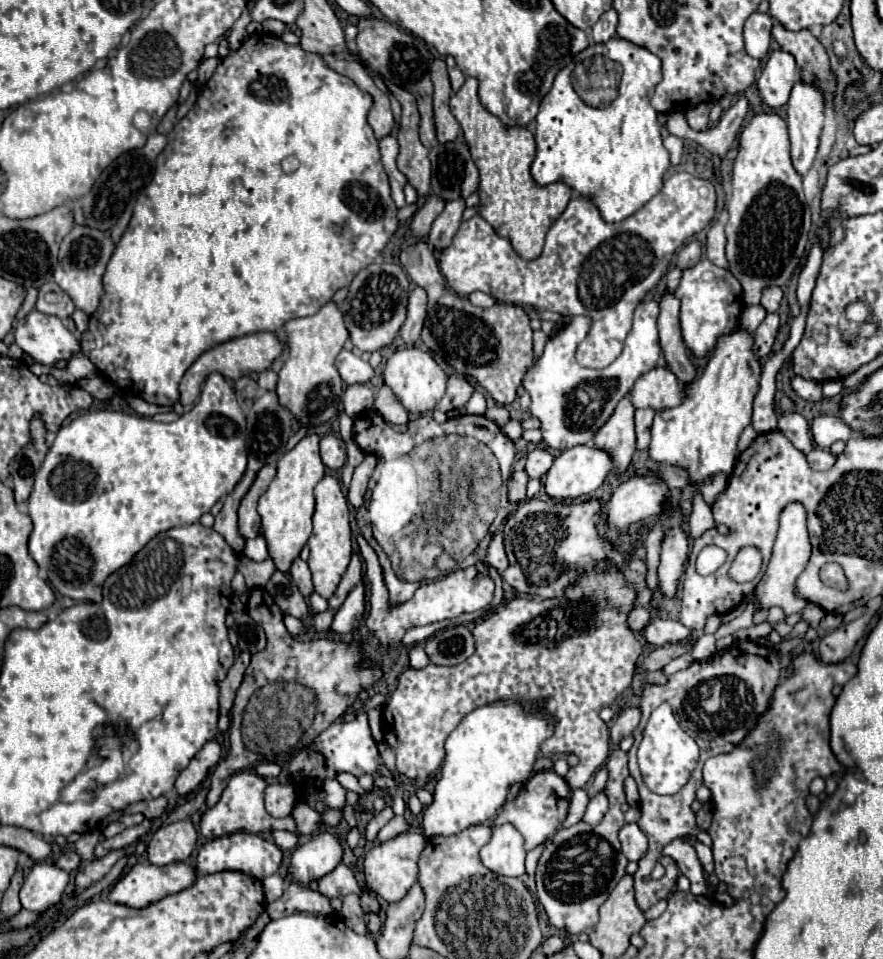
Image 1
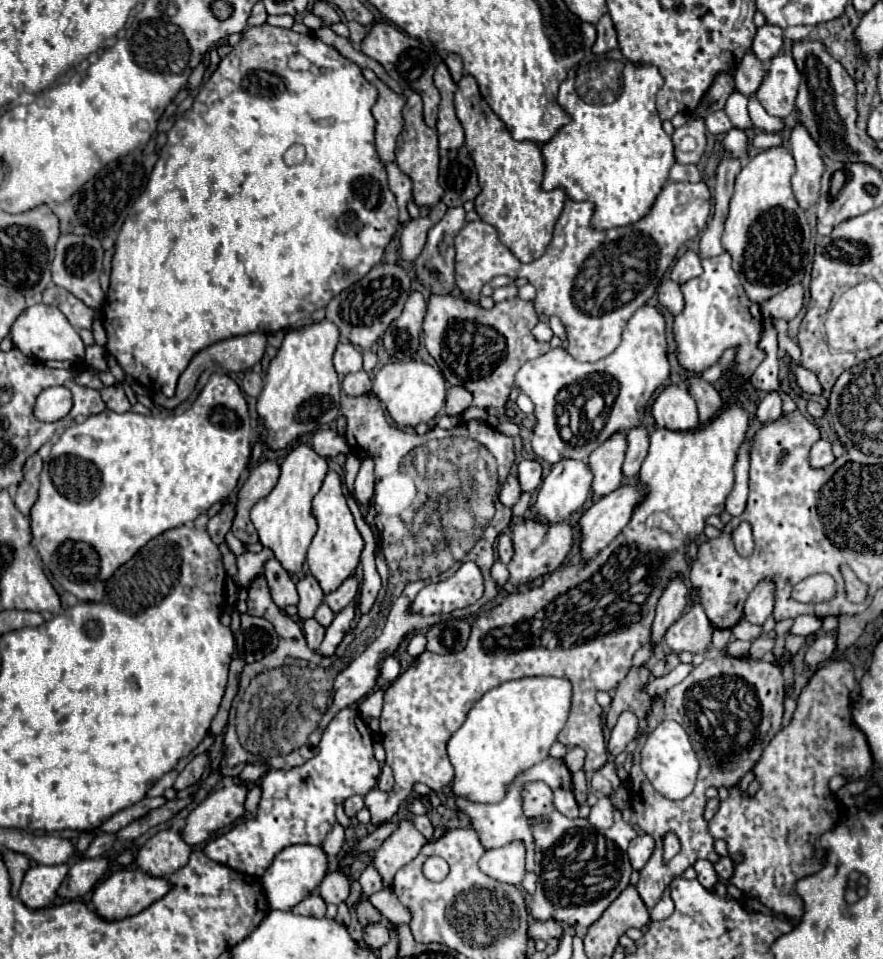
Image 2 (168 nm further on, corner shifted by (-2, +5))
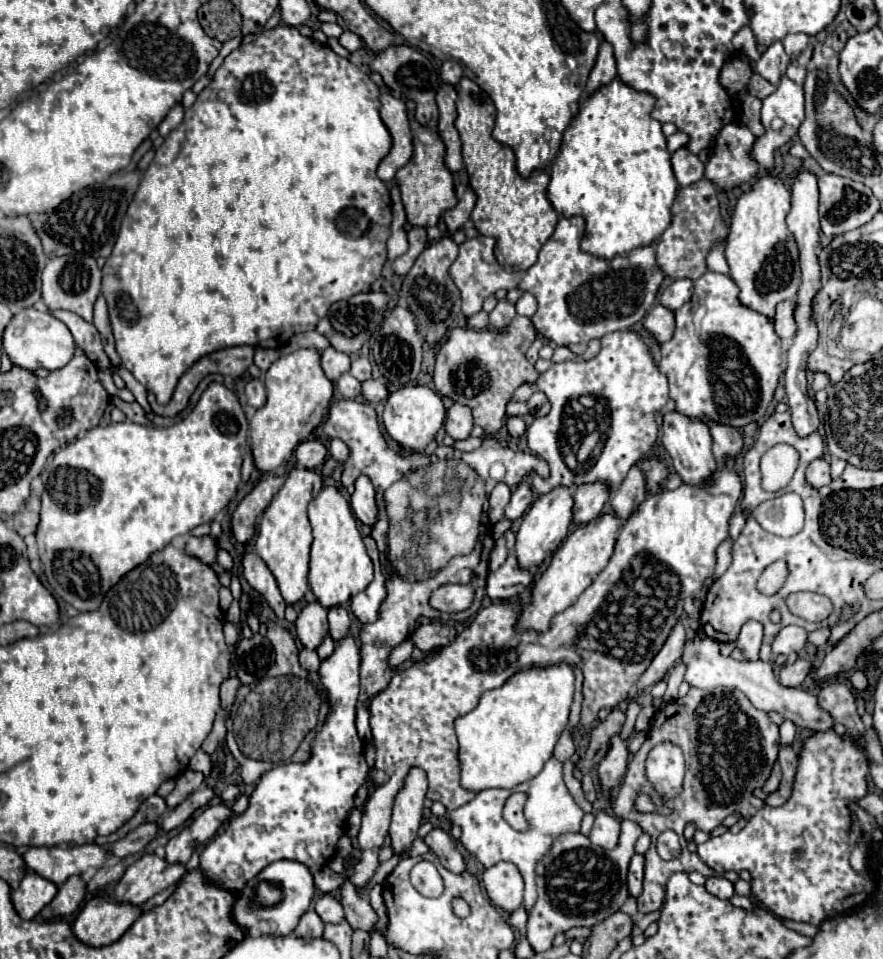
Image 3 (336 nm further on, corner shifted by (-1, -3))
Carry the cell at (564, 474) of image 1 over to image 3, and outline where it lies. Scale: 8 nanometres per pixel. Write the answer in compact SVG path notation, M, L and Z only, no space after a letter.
M557 486L551 492L539 496L531 504L531 508L525 512L519 532L517 532L515 552L517 552L519 564L525 568L535 568L535 566L543 564L553 554L553 550L559 548L563 538L569 534L571 522L573 522L573 492L571 492L571 488Z

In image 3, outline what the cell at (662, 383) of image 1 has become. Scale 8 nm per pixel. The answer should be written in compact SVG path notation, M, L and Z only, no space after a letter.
M673 410L673 412L663 416L661 430L663 430L661 442L663 442L665 450L669 452L669 456L673 460L673 468L681 476L681 480L687 482L687 484L701 484L705 478L709 478L709 474L717 468L717 462L711 454L709 428L701 420L685 416L685 414Z

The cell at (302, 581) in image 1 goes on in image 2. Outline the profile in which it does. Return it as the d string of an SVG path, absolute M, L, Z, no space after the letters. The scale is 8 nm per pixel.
M306 576L298 582L298 616L302 620L308 620L308 618L314 618L314 612L316 608L324 602L324 592L320 590L318 582L312 578L312 576Z

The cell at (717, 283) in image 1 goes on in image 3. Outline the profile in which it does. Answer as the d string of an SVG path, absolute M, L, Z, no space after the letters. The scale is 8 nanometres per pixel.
M705 272L695 280L693 298L675 312L675 318L675 334L671 340L661 344L659 362L661 372L669 378L669 396L677 404L675 410L699 420L711 418L713 422L729 424L733 428L743 428L749 422L763 424L777 388L777 380L785 366L781 340L769 318L743 306L739 302L739 286L731 280L731 276L717 272Z

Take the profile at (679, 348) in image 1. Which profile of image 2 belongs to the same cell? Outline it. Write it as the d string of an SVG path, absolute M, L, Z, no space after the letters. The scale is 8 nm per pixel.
M692 376L686 382L686 388L688 388L690 396L698 404L698 412L700 412L700 422L702 424L712 422L722 412L722 406L726 406L722 396L720 396L720 392L710 382L704 382L698 376Z

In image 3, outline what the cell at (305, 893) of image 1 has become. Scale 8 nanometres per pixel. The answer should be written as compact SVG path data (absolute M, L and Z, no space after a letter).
M313 908L301 916L301 920L295 928L295 934L303 936L303 938L317 938L323 934L323 920L319 918L319 914Z

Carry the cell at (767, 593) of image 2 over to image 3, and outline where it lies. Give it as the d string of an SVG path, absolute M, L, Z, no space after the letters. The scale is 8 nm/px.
M747 620L737 638L737 648L745 654L747 660L759 658L761 638L763 638L763 624L757 620Z

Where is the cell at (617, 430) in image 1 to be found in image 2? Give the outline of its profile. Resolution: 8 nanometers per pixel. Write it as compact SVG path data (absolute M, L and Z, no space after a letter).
M614 434L608 442L604 442L588 460L590 472L594 474L592 478L592 496L602 498L616 490L622 484L622 462L624 462L624 452L626 452L626 436L624 434Z

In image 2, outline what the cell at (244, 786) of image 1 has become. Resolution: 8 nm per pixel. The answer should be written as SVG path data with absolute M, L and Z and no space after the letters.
M232 782L208 794L186 818L182 838L190 846L204 844L216 830L234 824L244 816L246 784Z

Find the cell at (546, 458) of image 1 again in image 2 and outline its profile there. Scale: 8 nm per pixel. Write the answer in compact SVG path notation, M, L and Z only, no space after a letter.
M522 460L518 464L518 480L522 492L534 492L542 482L542 466L536 460Z

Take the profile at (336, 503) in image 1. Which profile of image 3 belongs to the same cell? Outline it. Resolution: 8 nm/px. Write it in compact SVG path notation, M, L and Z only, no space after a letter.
M325 486L319 492L319 496L309 504L309 520L315 536L311 544L309 586L325 608L339 606L347 602L353 594L365 590L365 586L371 582L373 578L371 558L357 530L357 522L351 512L351 506L335 486Z

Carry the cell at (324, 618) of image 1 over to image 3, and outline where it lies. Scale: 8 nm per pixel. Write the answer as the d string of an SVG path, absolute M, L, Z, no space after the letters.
M303 648L303 650L299 652L299 662L301 662L301 666L303 666L305 670L309 670L309 672L315 672L315 670L319 668L319 664L321 664L321 660L319 660L319 656L317 656L317 650L309 650L309 648Z

